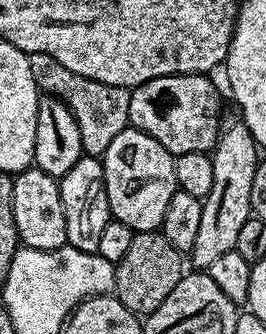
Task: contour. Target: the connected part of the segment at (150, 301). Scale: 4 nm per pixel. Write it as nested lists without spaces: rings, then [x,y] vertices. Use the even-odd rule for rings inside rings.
[[[139,231],[134,234],[131,245],[127,248],[127,254],[123,261],[115,264],[115,285],[113,291],[118,301],[131,313],[138,317],[144,317],[155,313],[163,301],[171,294],[171,289],[179,285],[181,276],[186,274],[187,267],[181,264],[183,253],[167,241],[164,231]]]

